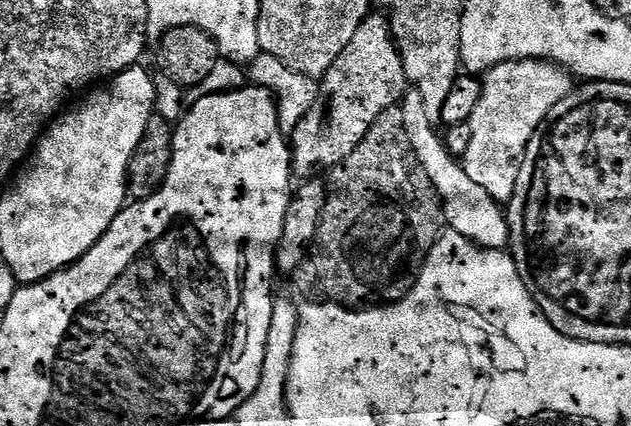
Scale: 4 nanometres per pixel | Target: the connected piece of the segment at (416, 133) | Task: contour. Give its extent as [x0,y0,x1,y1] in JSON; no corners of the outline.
[400,91,510,250]

